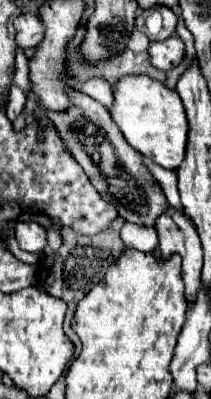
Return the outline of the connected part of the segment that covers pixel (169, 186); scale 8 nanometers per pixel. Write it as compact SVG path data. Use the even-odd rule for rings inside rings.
M142 155L142 160L146 167L150 167L150 173L154 175L154 179L160 184L168 203L176 209L181 209L182 204L177 187L178 177L176 171L166 171L166 169L162 169L160 165L155 164L154 161L144 155Z

